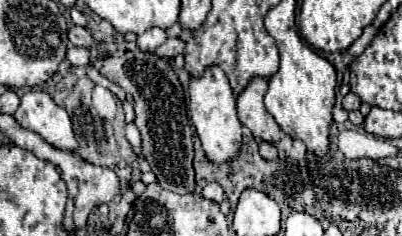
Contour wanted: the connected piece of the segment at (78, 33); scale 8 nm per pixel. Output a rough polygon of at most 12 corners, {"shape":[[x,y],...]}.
{"shape":[[73,25],[69,41],[77,47],[91,47],[93,37],[85,27]]}

